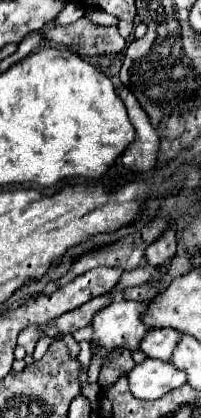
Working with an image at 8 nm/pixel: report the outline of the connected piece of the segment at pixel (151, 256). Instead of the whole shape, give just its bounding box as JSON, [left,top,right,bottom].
[146,227,177,267]

